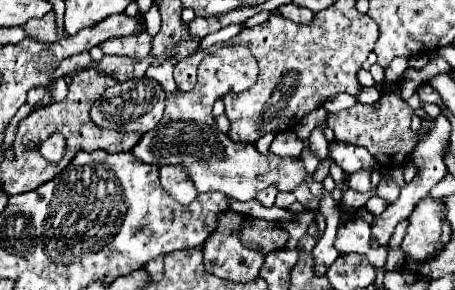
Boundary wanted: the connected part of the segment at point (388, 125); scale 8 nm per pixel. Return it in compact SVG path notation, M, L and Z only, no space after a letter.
M402 84L394 86L392 92L382 94L382 102L372 108L364 104L354 104L348 110L340 110L328 116L326 124L334 130L334 138L338 142L348 142L354 146L364 146L384 168L398 168L406 162L406 154L414 150L418 144L418 134L410 130L410 120L414 116L414 110L408 106L406 100L402 100Z

